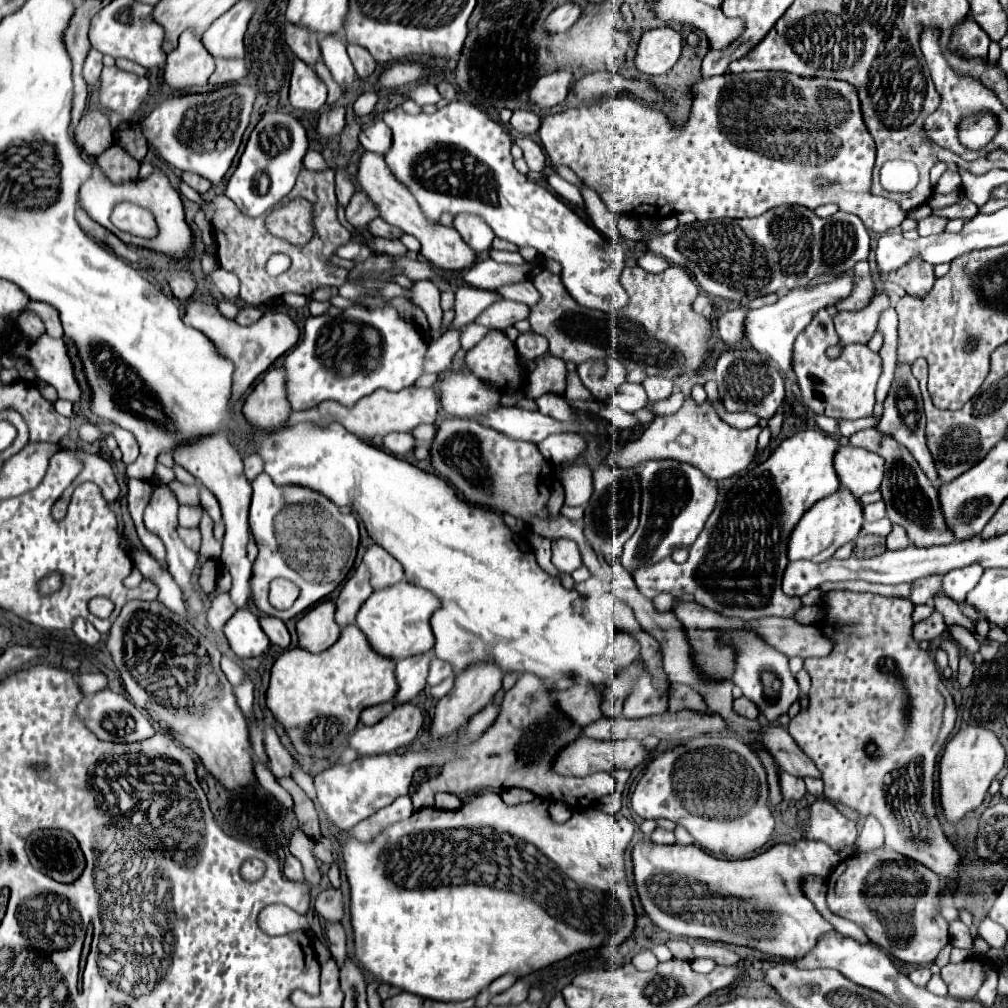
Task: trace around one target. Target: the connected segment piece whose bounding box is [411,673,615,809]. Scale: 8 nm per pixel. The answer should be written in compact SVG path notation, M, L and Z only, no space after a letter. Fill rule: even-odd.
M523 673L523 675L519 675L515 687L505 693L505 699L503 699L503 703L499 707L499 715L497 715L495 723L479 739L475 739L467 747L463 747L453 761L445 763L445 767L443 767L439 777L425 781L411 795L413 807L415 809L433 807L433 797L439 791L447 791L447 793L455 793L457 795L457 793L465 793L465 791L471 791L471 789L473 791L483 791L487 787L491 787L495 791L509 789L509 787L521 787L521 789L527 789L527 791L535 793L541 799L563 801L563 803L567 803L571 807L577 805L577 803L583 803L583 801L591 803L591 801L597 801L597 799L601 799L605 795L611 795L613 789L615 789L615 781L613 781L613 777L609 773L593 773L593 775L587 775L587 777L563 777L563 775L557 775L551 769L551 763L553 763L555 755L567 743L577 739L579 735L581 735L581 727L577 727L573 723L567 723L567 719L563 719L563 715L559 715L559 711L555 711L555 707L551 707L551 695L549 695L547 687L543 683L539 683L539 677L535 677L531 673Z

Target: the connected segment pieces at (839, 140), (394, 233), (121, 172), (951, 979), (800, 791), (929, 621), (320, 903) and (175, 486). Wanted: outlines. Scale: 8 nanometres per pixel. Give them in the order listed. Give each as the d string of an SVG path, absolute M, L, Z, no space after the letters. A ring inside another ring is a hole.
M751 71L701 79L691 91L693 105L685 127L671 127L671 121L659 109L645 107L637 99L625 95L599 99L589 105L549 115L543 123L533 111L517 109L513 111L511 127L523 135L533 135L541 125L539 139L553 165L573 169L585 185L591 189L595 187L605 205L617 217L633 215L663 219L667 215L693 211L697 221L709 221L721 217L759 217L779 205L817 209L819 205L835 203L841 211L857 215L873 233L897 229L905 219L905 213L893 201L869 193L871 171L875 165L875 143L863 123L857 89L851 83L799 77L781 71ZM821 91L833 91L841 97L819 97ZM815 177L827 177L833 185L815 187Z
M377 217L377 219L373 219L373 221L369 223L369 233L371 233L373 237L383 237L383 239L399 239L399 237L403 235L401 229L385 223L381 217Z
M111 145L103 155L99 155L95 161L105 173L107 179L113 183L125 183L125 181L135 181L139 173L139 161L133 159L123 147Z
M967 959L963 963L949 963L941 969L941 979L949 987L951 997L973 999L983 983L983 965L977 959Z
M783 773L779 775L779 783L781 783L781 793L783 793L783 799L787 801L799 801L805 797L807 789L805 789L805 783L801 777L795 777L795 775L789 775L789 773Z
M933 609L933 613L927 619L919 621L913 627L913 637L915 637L917 643L921 643L921 641L933 641L933 639L941 637L945 629L947 629L947 625L943 621L943 615L937 609Z
M331 887L320 892L314 901L314 909L325 921L341 921L343 913L343 895L339 888Z
M173 481L169 483L171 491L175 493L175 497L179 499L181 505L189 505L189 507L199 507L201 509L201 503L199 503L199 489L201 485L195 483L195 485L183 485L179 481Z

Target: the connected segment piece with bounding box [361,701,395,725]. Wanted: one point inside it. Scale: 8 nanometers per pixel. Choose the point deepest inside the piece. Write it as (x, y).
(371, 715)

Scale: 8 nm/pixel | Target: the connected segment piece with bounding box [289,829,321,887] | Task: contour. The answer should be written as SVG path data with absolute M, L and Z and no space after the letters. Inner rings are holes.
M295 829L291 833L291 839L289 839L289 847L291 847L291 853L303 863L303 871L305 871L305 881L313 887L319 885L321 881L321 875L319 875L319 869L317 869L317 859L313 855L313 839L309 839L301 829Z

